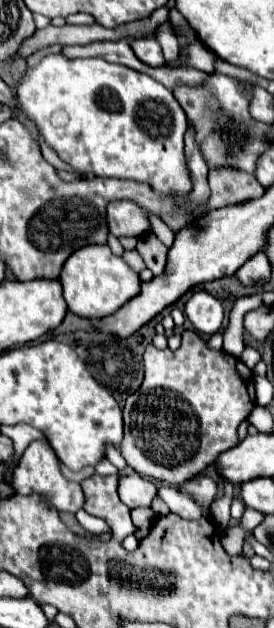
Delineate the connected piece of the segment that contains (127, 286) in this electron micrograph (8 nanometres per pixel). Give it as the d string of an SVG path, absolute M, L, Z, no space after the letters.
M107 244L85 246L77 250L77 254L71 254L61 270L59 280L63 284L63 296L69 310L89 320L101 320L105 316L115 314L125 302L129 302L141 290L139 274L123 258L115 256Z

